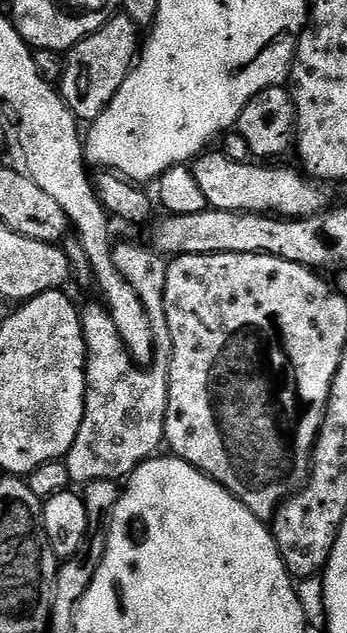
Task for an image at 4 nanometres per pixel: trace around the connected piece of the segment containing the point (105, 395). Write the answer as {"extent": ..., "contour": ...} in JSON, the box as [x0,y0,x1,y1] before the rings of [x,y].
{"extent":[66,242,172,484],"contour":[[[124,242],[113,245],[112,259],[126,276],[126,280],[144,297],[144,306],[148,309],[150,332],[154,336],[155,355],[150,365],[145,368],[136,363],[128,355],[128,349],[122,344],[122,336],[118,336],[118,328],[114,328],[114,320],[108,314],[108,307],[103,304],[83,307],[84,339],[88,349],[86,364],[86,396],[84,397],[84,415],[78,428],[78,436],[66,455],[68,471],[72,482],[87,484],[94,480],[124,480],[134,473],[143,462],[157,453],[159,446],[165,445],[164,429],[166,428],[166,404],[168,403],[168,369],[172,359],[172,341],[170,328],[166,324],[166,308],[164,307],[164,289],[166,288],[166,272],[168,262],[165,255],[156,253],[151,245],[139,246],[136,242]]]}

